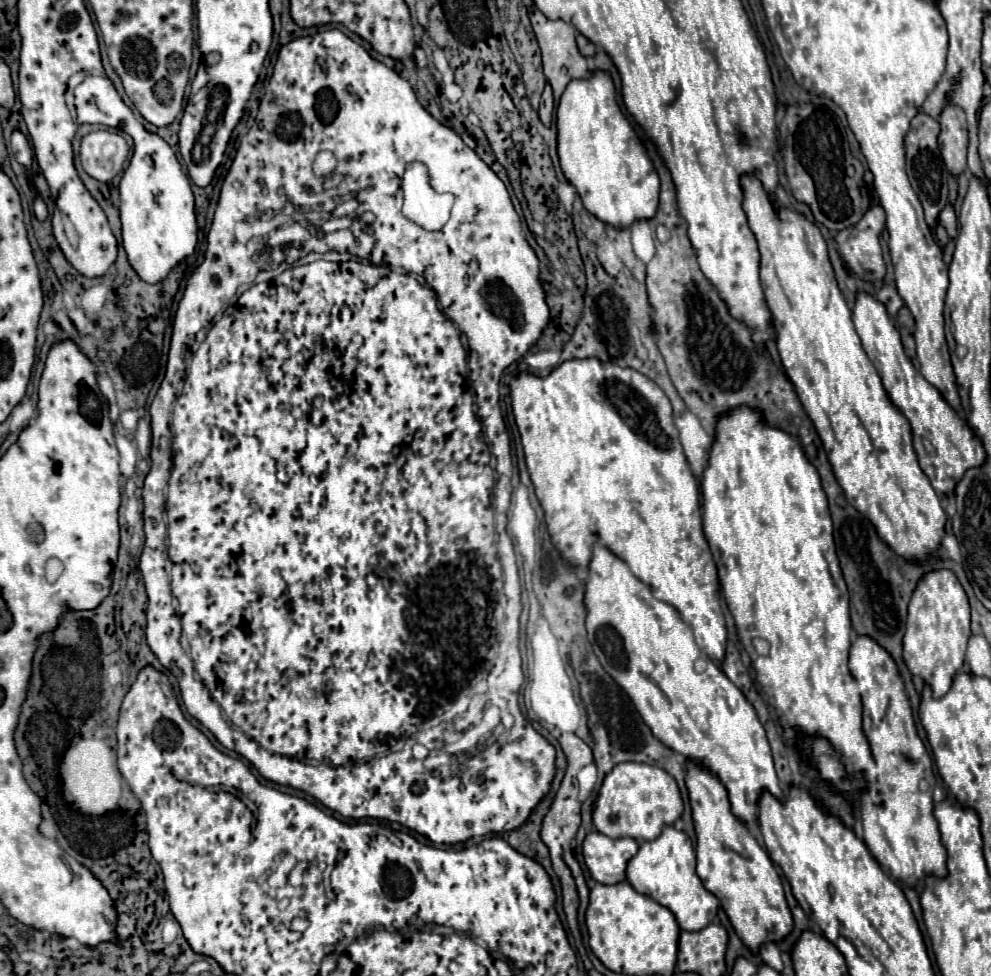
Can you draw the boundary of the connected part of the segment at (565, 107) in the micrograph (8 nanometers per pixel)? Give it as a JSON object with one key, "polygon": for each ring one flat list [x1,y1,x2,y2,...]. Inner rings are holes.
{"polygon":[[596,70,590,74,588,80,572,80,558,104,556,110,556,126,558,126,558,156,560,156,560,168,568,182,576,188,580,194,584,208,594,214,598,220,604,220,606,224,632,224,632,220,640,218,652,218,658,208,658,190,660,180,658,174,646,154,646,148,642,146,638,134,622,114,618,102,616,102,616,90,614,82,610,78,610,72]]}

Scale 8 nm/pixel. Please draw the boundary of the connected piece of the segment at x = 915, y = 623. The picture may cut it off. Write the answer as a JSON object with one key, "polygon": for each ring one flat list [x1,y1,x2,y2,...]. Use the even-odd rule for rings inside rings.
{"polygon":[[932,570,918,582,910,604,904,636,904,660,912,674,930,684,936,698,942,698,950,686,952,676,962,668,966,644,970,638,970,604,968,596,952,570]]}

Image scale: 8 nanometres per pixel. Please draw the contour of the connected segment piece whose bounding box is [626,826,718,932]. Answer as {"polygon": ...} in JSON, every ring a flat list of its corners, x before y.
{"polygon":[[664,826,656,840,640,844,626,866,626,880,636,892,652,896,658,904,668,908,682,930,700,930,708,926,718,912,718,898,704,888,696,874,696,854,690,838,674,826]]}

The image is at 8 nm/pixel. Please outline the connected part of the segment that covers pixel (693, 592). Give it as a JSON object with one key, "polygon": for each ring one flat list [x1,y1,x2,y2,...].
{"polygon":[[572,358,546,376,520,372,512,380,510,400,536,498,544,508,552,544,566,562,586,566,592,544,604,544,630,566,636,578,652,586,656,600,672,604,682,614,708,658,722,660,726,622,718,598,716,564,702,530,698,484,682,452,672,424,672,406,664,392,632,368,620,368,598,358]]}

